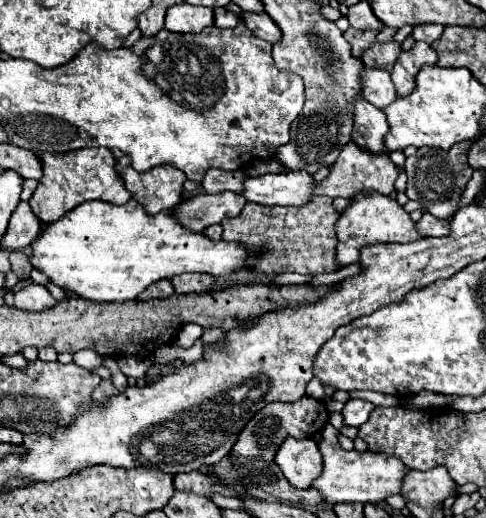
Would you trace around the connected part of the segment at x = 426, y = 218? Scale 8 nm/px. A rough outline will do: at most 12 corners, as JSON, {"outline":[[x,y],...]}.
{"outline":[[424,213],[416,229],[424,237],[448,235],[450,225]]}

